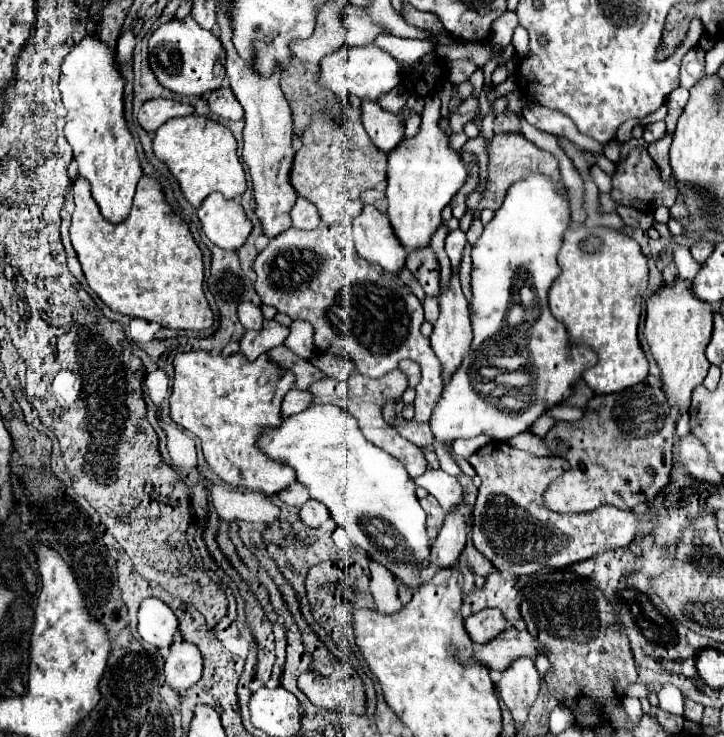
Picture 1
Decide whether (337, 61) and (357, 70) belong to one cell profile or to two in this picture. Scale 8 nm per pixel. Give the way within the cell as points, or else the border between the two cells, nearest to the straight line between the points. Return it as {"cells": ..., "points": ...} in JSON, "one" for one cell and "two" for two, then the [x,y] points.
{"cells":"one","points":[[350,68]]}

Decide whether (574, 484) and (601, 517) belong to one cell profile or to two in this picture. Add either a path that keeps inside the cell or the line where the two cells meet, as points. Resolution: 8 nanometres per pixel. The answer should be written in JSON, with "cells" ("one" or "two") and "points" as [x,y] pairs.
{"cells":"two","points":[[562,513],[565,513],[565,515],[588,513],[603,505],[616,506],[616,508],[619,508],[620,510],[628,511]]}

